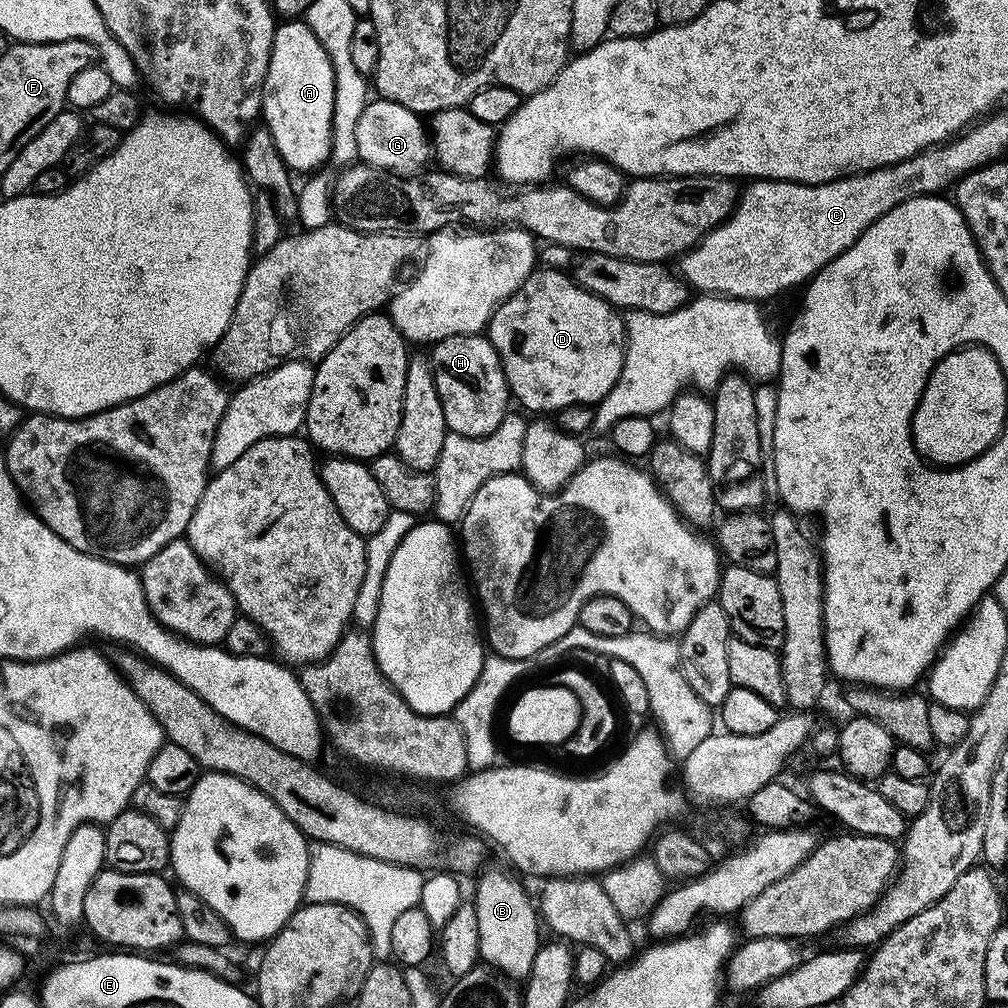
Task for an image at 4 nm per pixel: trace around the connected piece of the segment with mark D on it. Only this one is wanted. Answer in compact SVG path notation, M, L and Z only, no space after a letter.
M556 266L537 267L526 278L520 291L496 307L486 335L500 356L508 391L532 414L557 414L564 407L584 404L595 406L614 390L624 365L628 336L624 333L624 316L592 292L577 284L567 271Z

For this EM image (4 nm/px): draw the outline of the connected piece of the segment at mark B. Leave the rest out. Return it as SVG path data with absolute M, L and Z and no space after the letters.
M488 866L478 876L480 881L476 884L474 897L478 914L478 950L480 960L487 967L495 968L513 982L520 982L527 978L534 966L534 958L542 943L542 921L533 897L531 900L524 889L525 881L504 868Z

